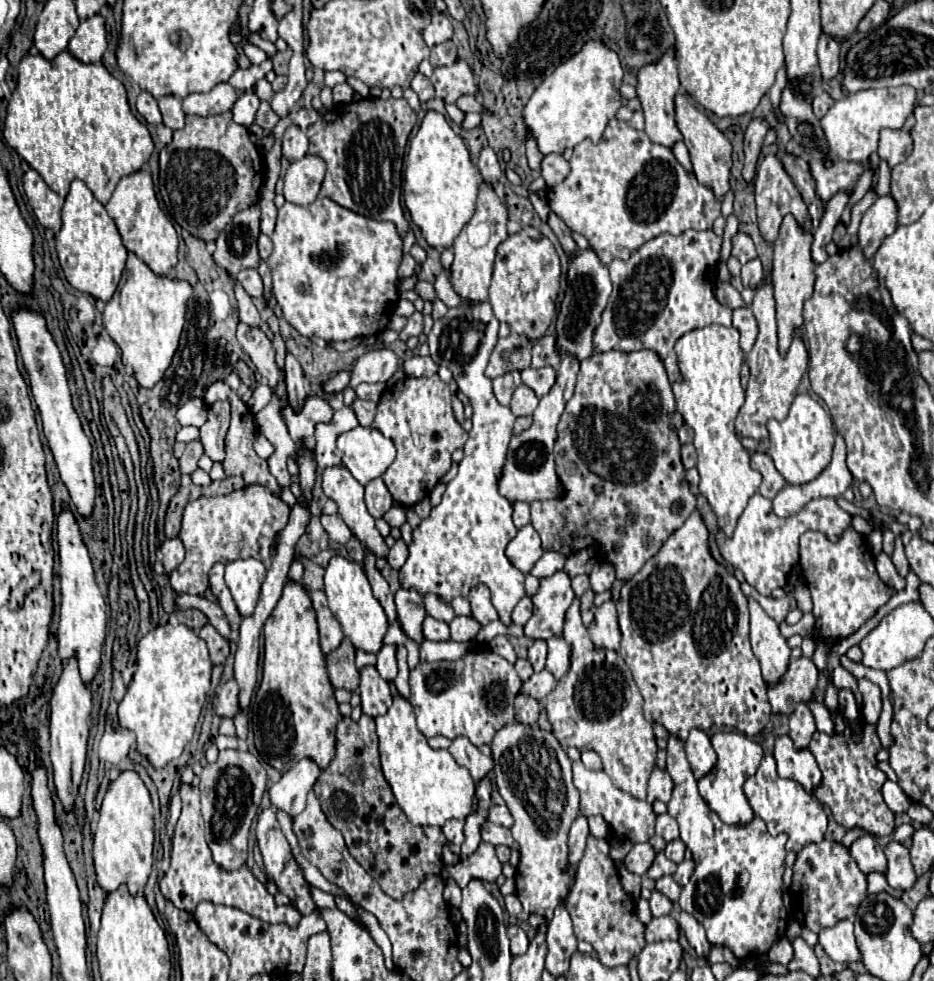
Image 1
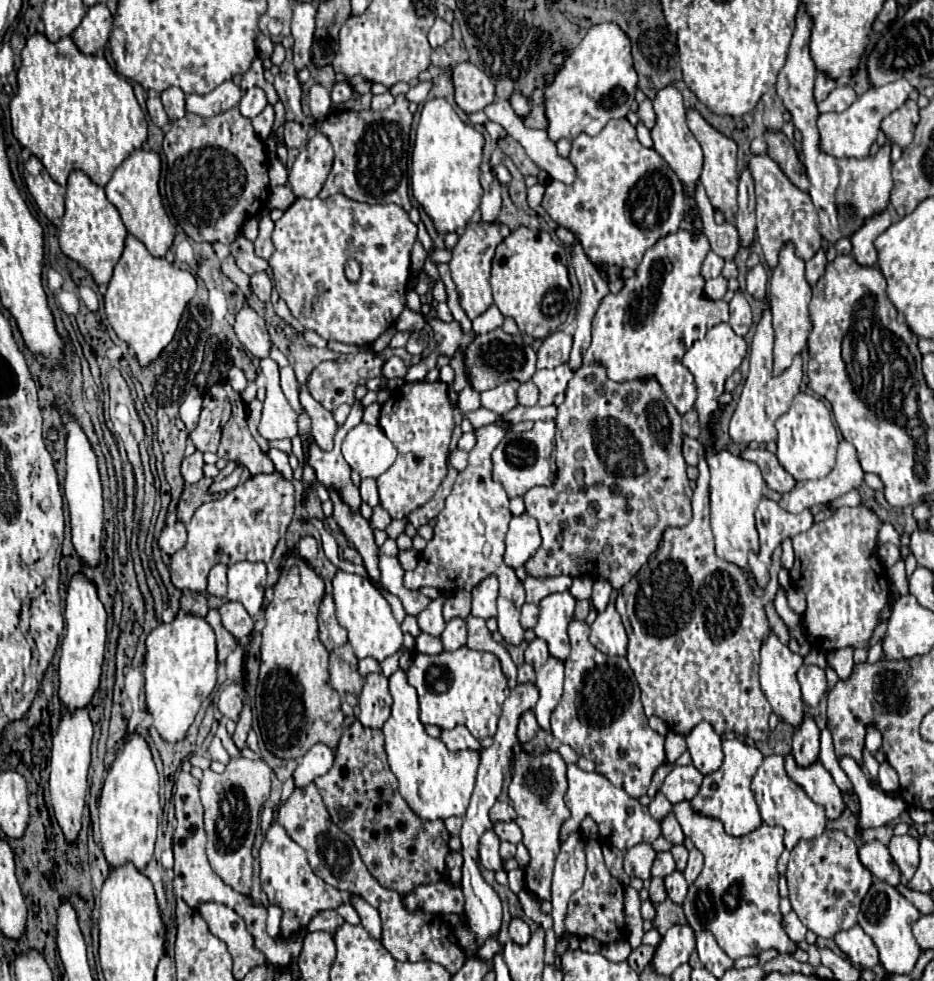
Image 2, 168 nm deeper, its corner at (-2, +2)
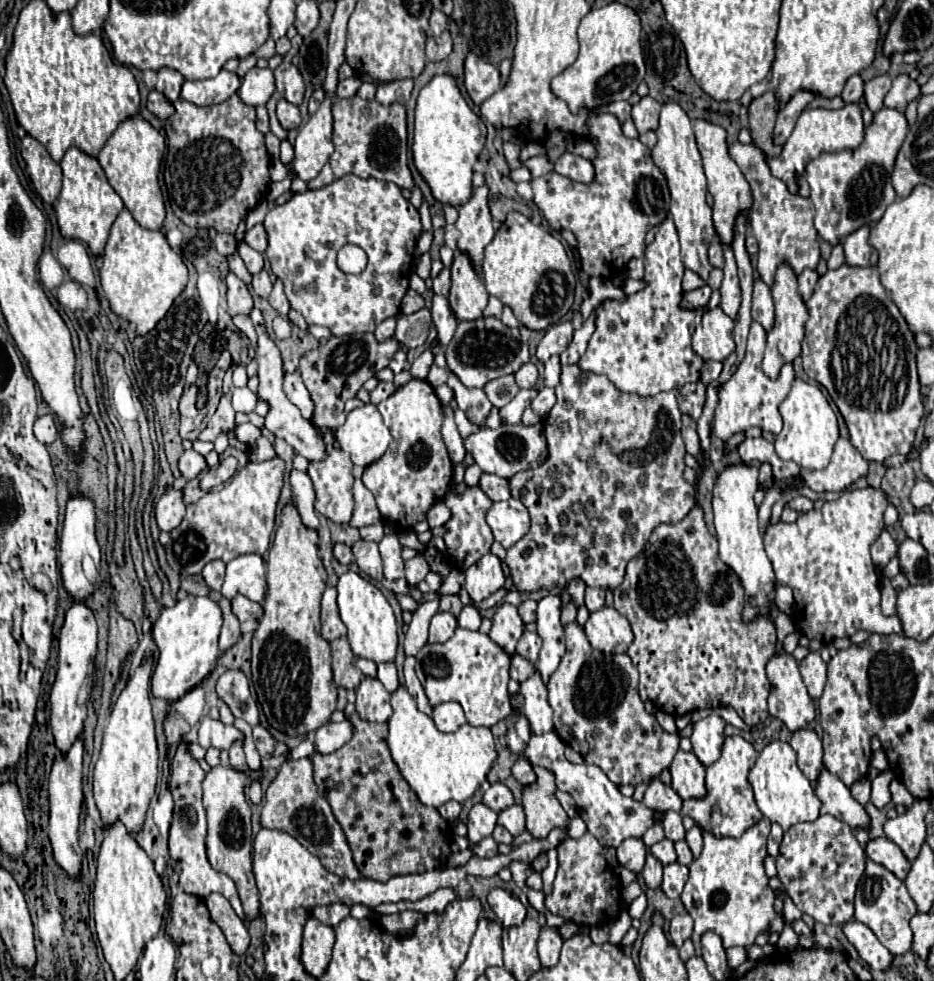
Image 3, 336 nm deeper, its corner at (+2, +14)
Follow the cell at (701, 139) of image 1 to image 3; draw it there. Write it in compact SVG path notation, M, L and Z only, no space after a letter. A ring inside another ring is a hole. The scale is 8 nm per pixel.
M694 121L694 133L698 141L698 149L702 153L702 165L704 173L708 177L708 193L714 197L714 227L718 237L724 243L732 241L732 227L734 219L740 211L748 211L752 205L752 195L750 195L750 185L744 179L742 171L734 163L734 159L728 155L728 145L726 145L726 129L720 125L708 123L708 121Z

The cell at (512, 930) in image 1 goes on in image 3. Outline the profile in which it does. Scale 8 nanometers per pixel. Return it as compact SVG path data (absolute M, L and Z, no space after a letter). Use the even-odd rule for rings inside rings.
M504 889L490 891L488 903L490 903L490 907L496 913L496 917L502 921L502 925L506 929L522 925L524 919L526 919L526 907L516 897L512 897L510 893L506 893Z

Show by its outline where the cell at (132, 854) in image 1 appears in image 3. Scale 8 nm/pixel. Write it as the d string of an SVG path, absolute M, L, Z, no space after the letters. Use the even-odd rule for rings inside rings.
M142 663L134 677L128 679L126 689L120 693L102 741L100 759L94 767L94 801L108 829L114 821L122 821L128 833L134 837L144 827L146 809L150 799L154 797L156 779L158 779L158 749L156 749L156 735L154 735L154 719L150 707L150 677L152 677L152 663Z

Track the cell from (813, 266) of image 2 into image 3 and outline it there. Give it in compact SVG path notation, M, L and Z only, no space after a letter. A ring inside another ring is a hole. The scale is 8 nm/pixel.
M806 269L806 271L802 271L802 273L798 275L798 291L800 291L800 295L802 295L804 301L810 297L816 281L818 281L816 269Z

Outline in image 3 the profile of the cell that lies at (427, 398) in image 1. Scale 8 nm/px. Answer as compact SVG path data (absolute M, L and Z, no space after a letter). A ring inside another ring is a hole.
M412 379L380 401L378 411L394 441L378 461L364 469L362 481L374 493L384 519L400 523L400 531L412 529L414 523L426 517L428 507L446 495L452 483L452 461L440 435L444 421L442 403L428 381Z

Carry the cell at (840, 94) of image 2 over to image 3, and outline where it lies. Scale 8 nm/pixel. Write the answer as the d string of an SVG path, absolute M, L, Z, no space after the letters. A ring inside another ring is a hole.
M852 75L852 77L846 81L844 91L842 91L840 97L842 97L844 103L854 103L854 101L858 101L862 95L864 95L864 91L862 91L862 79L860 79L860 75Z

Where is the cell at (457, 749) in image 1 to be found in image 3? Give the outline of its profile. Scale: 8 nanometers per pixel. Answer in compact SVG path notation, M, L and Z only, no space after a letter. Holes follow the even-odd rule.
M442 703L442 705L434 707L432 719L434 719L436 727L440 731L444 731L444 733L458 731L466 723L464 711L462 711L462 707L458 703Z

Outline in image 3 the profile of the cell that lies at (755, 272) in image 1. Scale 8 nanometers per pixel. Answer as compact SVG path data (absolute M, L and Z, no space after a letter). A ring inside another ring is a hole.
M754 279L754 295L752 295L752 319L762 323L766 331L770 331L774 323L774 305L770 287L762 279Z

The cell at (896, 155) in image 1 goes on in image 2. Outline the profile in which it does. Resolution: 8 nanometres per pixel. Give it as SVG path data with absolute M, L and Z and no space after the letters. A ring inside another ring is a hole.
M908 99L900 109L892 111L884 121L882 121L882 129L886 133L886 137L890 141L894 141L896 145L900 145L902 149L906 149L912 143L914 137L914 127L918 123L918 103Z

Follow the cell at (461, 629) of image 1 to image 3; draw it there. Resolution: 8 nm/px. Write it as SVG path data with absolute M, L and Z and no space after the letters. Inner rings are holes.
M438 611L430 621L430 637L428 637L428 641L430 643L446 643L454 635L456 627L458 627L458 623L456 623L456 617L452 613Z

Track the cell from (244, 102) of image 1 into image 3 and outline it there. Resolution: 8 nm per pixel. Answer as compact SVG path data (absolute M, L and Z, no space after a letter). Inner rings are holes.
M254 67L252 71L246 73L246 77L242 79L242 85L238 89L238 97L246 103L246 105L264 105L270 95L274 93L274 77L270 69L260 69Z

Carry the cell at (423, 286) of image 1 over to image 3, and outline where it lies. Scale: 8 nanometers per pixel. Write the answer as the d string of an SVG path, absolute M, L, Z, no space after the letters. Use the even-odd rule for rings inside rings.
M442 269L440 271L440 275L434 279L434 293L438 293L438 295L448 295L448 291L450 291L450 269Z

